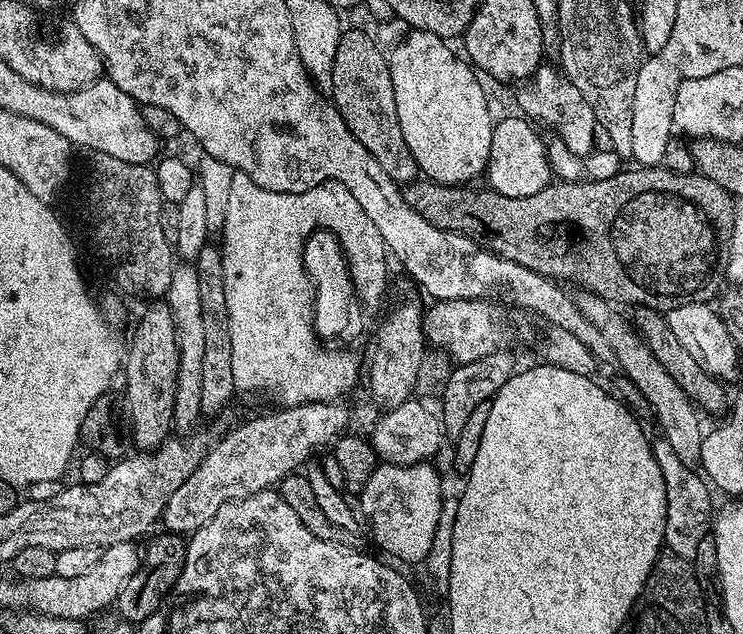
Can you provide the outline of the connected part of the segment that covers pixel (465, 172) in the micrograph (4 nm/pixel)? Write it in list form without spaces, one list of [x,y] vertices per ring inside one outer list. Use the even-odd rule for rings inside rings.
[[[418,32],[407,33],[405,40],[396,44],[393,52],[387,53],[390,79],[394,88],[395,105],[397,106],[398,123],[402,135],[410,146],[410,151],[417,159],[421,173],[436,184],[467,185],[476,175],[488,167],[490,142],[494,117],[488,109],[488,96],[480,85],[481,77],[477,69],[463,55],[452,49],[449,41],[438,34]]]

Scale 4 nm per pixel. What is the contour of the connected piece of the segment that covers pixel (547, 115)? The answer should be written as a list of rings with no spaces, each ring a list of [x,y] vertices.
[[[548,62],[541,63],[532,76],[517,88],[520,89],[516,92],[516,104],[528,120],[537,125],[545,124],[546,127],[553,128],[556,131],[553,132],[555,139],[562,141],[566,150],[570,150],[570,154],[585,158],[593,153],[598,144],[596,115],[590,102],[582,98],[582,90],[578,90],[578,86],[574,86],[574,82],[570,82],[570,78],[565,76],[559,67],[551,68]]]

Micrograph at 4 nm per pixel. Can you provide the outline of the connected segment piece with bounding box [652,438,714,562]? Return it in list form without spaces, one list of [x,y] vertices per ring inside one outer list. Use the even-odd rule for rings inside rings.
[[[662,438],[652,440],[652,453],[662,470],[662,482],[666,482],[666,530],[664,531],[664,548],[671,555],[681,556],[683,560],[695,561],[698,554],[698,542],[710,534],[714,523],[714,507],[710,484],[699,471],[693,470],[674,450],[670,442]]]

